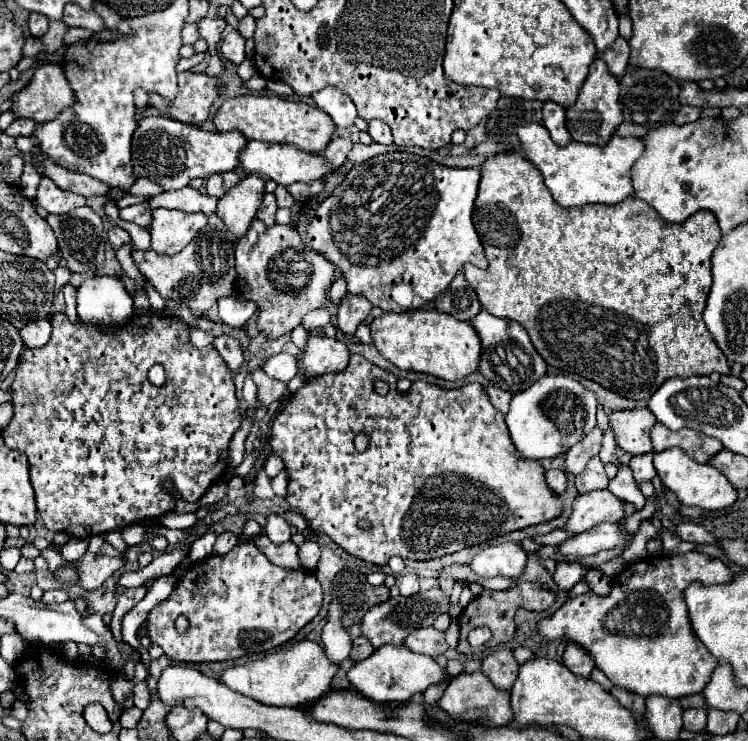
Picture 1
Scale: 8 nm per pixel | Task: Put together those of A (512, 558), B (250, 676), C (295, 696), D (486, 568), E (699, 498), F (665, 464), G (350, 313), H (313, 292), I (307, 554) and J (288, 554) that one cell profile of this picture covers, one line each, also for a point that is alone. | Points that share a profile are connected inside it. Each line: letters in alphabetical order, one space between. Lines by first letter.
A D
B C
E F
G
H
I
J

